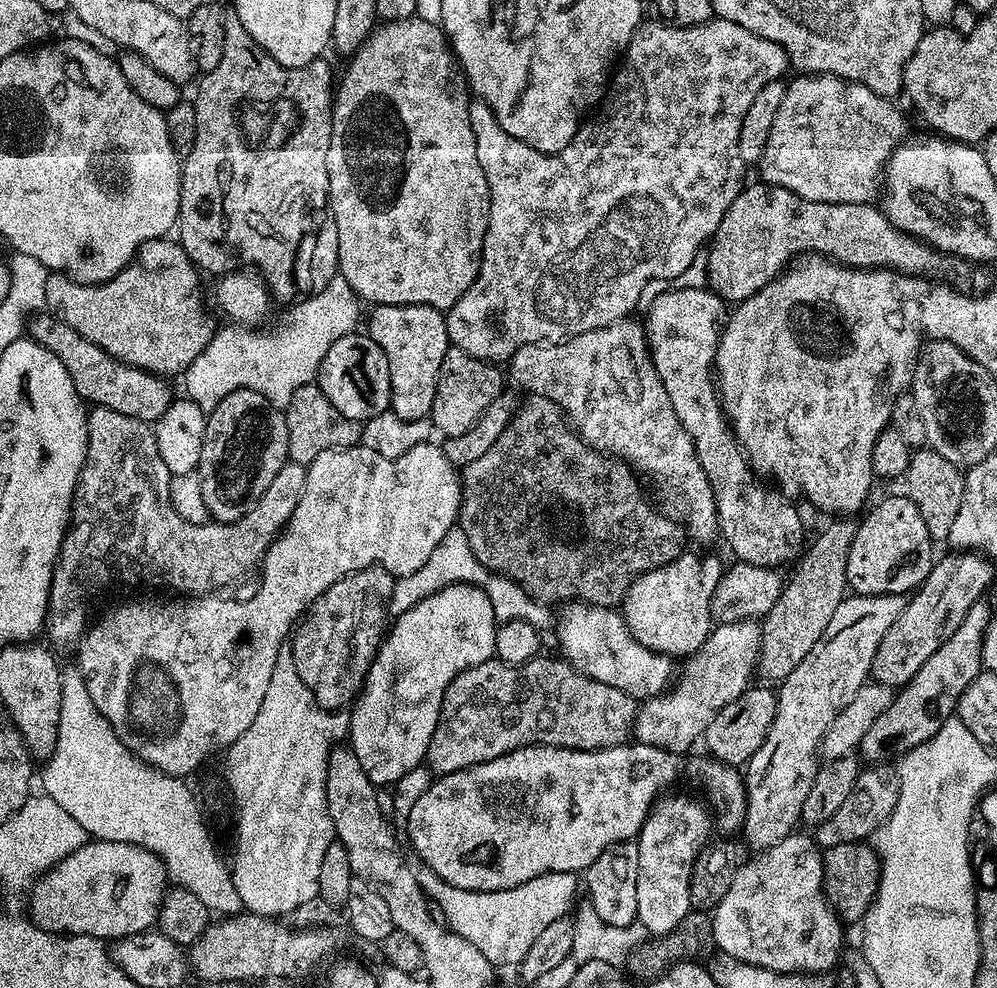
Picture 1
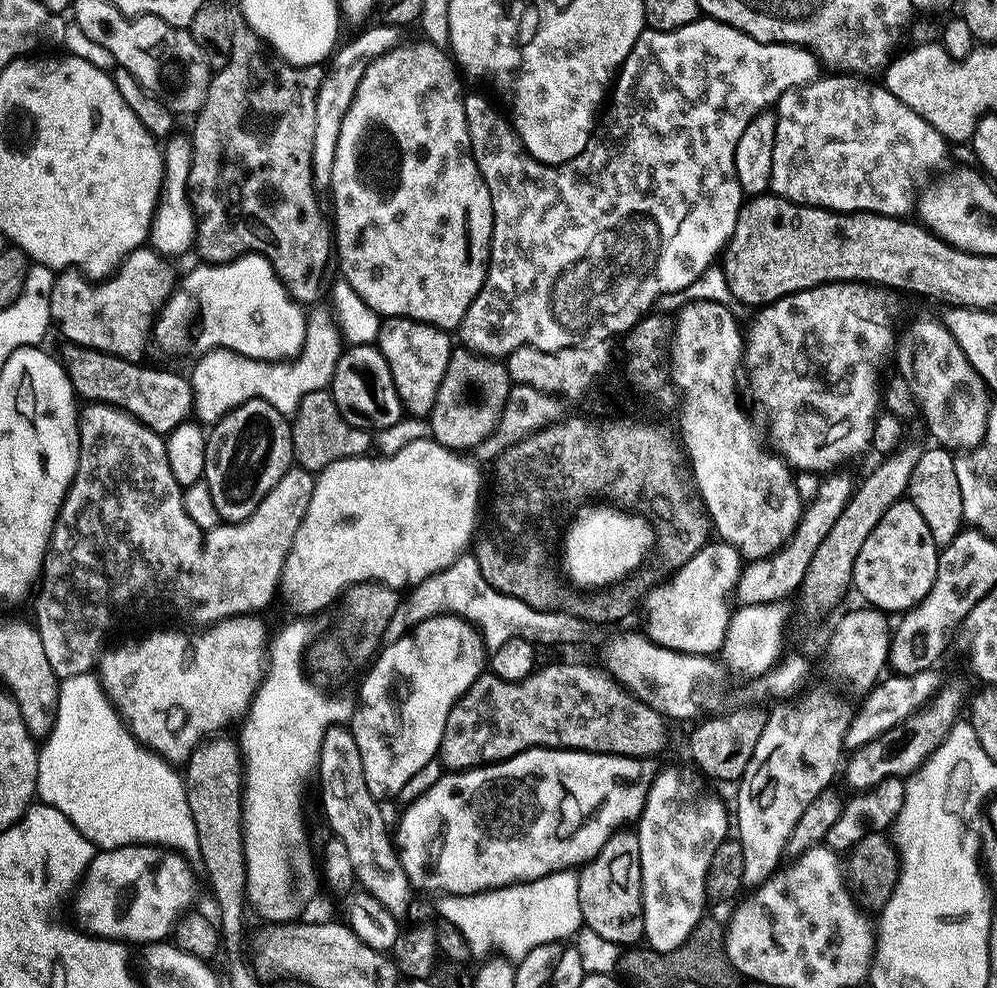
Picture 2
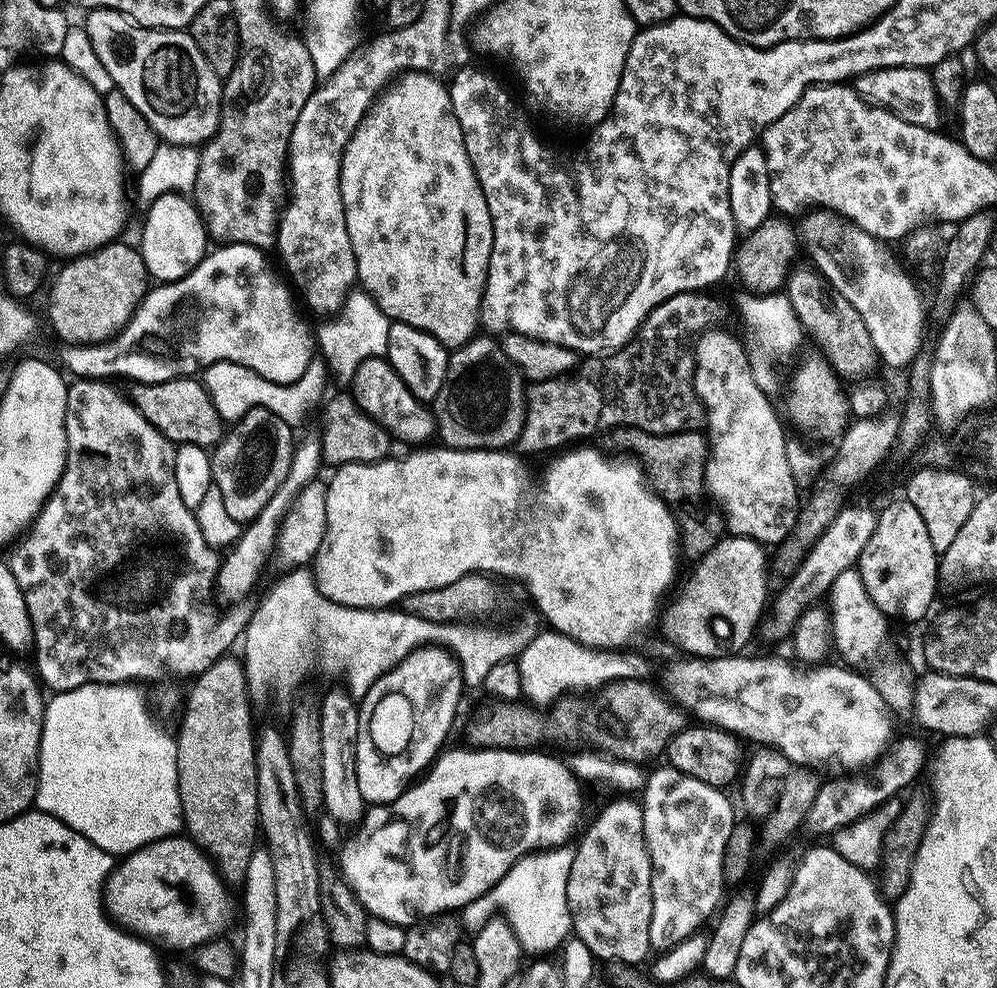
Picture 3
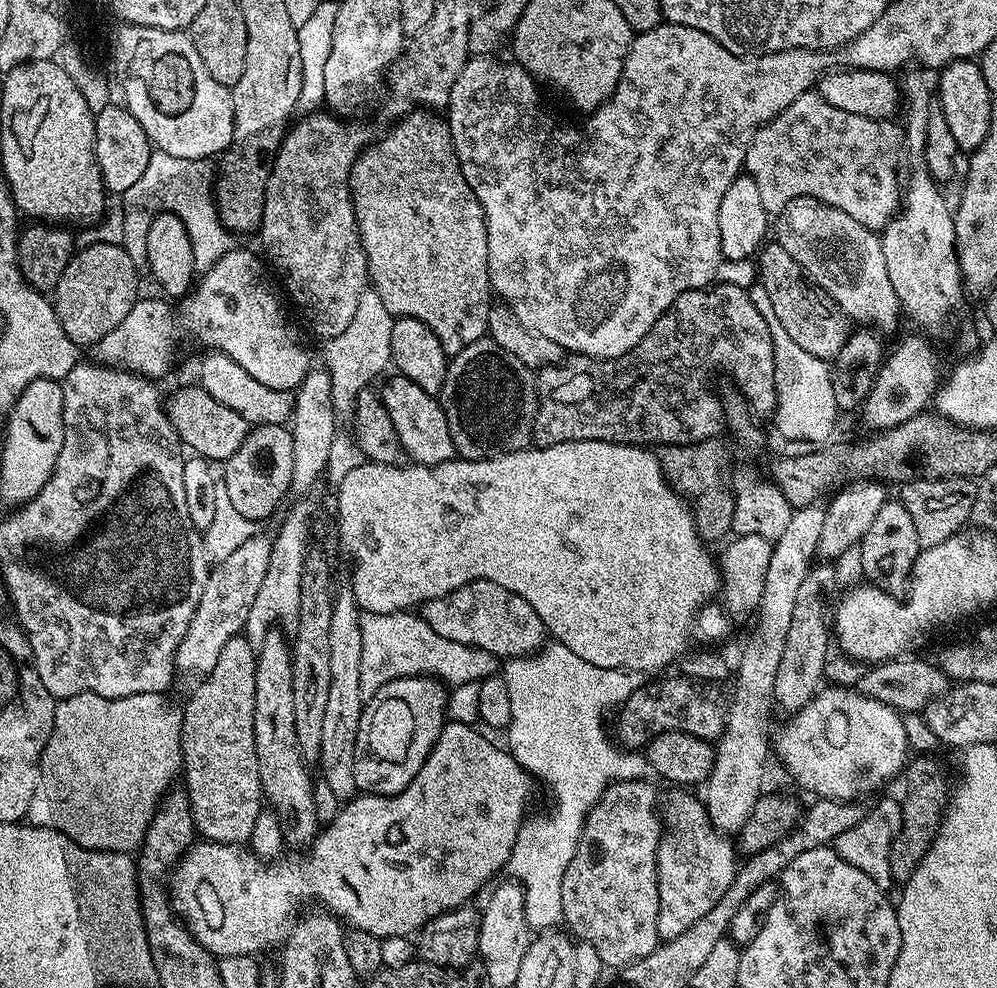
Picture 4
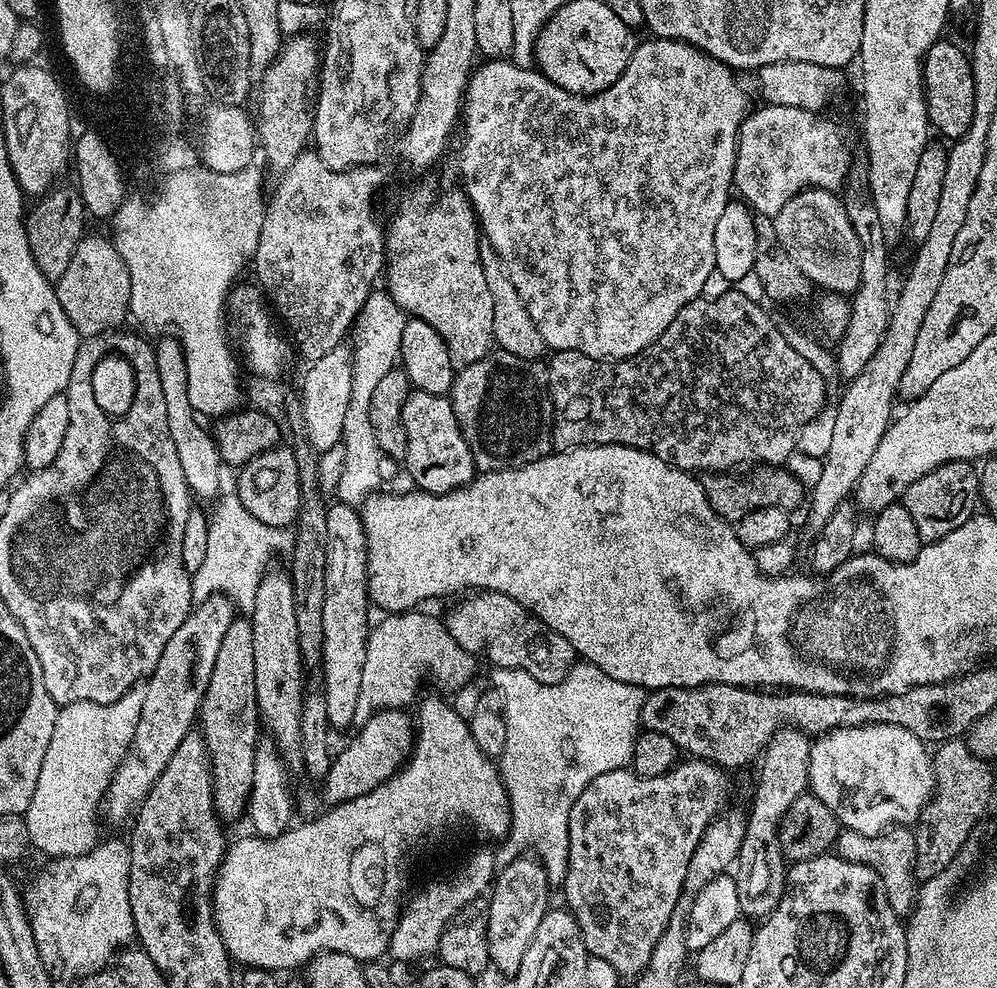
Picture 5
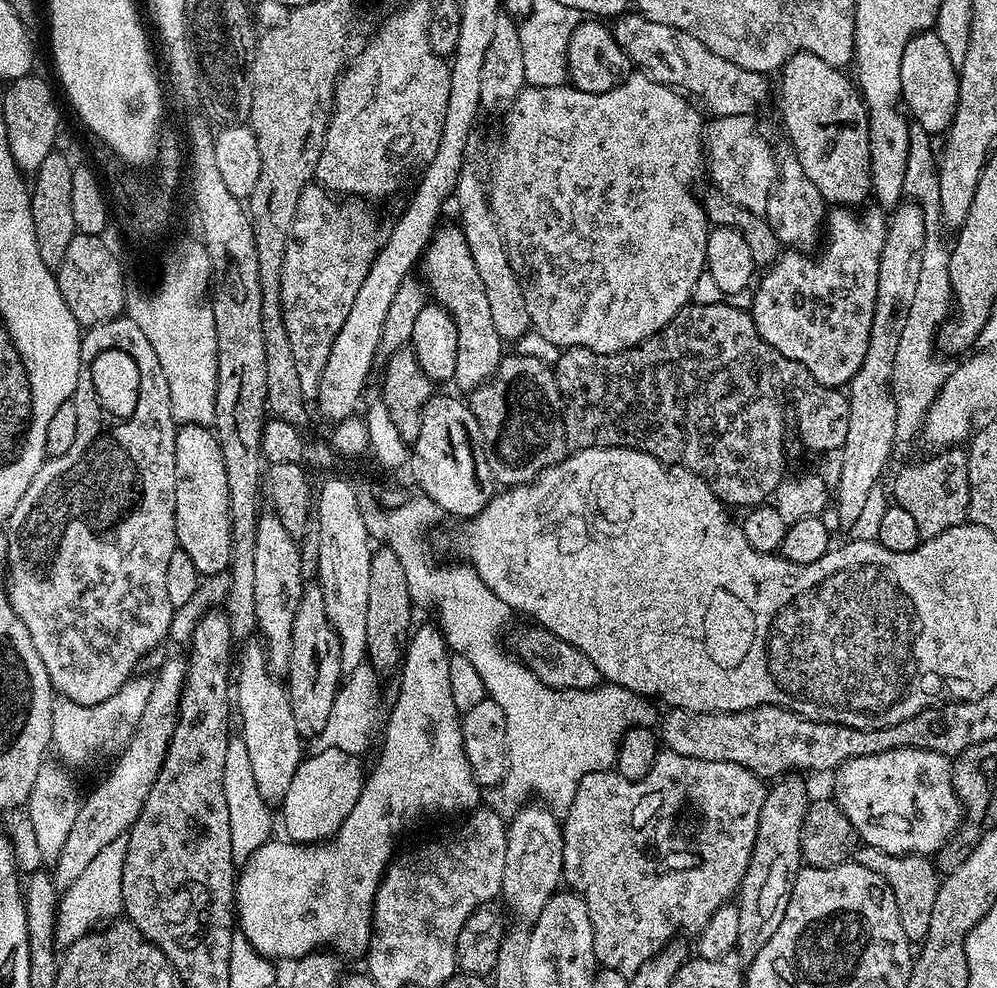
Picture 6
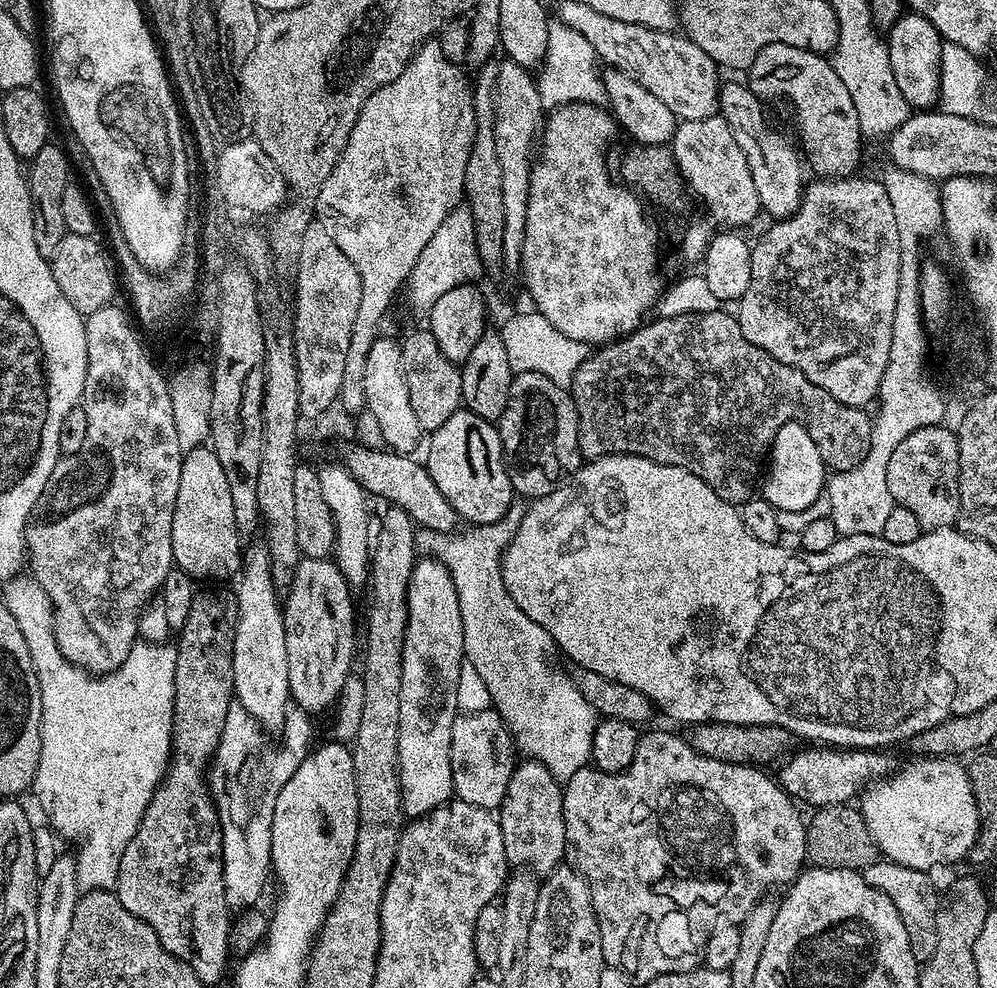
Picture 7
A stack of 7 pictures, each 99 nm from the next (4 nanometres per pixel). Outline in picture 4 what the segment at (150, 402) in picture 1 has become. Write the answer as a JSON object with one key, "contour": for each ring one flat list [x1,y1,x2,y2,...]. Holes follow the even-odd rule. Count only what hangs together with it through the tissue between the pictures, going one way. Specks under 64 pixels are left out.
{"contour":[[199,386,180,388,176,396,170,397,169,400,167,397,166,411,168,420,174,426,185,449,204,457,209,462,228,460,230,454,234,454,238,446,242,446,250,431,250,422,242,414,238,414,238,410,222,406,222,402,210,398,208,391]]}

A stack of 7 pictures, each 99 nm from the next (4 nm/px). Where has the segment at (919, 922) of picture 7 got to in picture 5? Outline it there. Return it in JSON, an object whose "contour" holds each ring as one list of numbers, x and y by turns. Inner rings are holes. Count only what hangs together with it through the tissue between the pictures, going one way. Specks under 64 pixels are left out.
{"contour":[[897,826,886,832,879,832,877,836,860,834,858,830,844,828,836,837,834,852,846,862,854,862,874,870,874,874,878,874,878,878,882,878,882,886,890,898,890,906,896,911,896,915,901,918,912,915,918,895,918,881,914,871,916,867,916,833,911,827]]}

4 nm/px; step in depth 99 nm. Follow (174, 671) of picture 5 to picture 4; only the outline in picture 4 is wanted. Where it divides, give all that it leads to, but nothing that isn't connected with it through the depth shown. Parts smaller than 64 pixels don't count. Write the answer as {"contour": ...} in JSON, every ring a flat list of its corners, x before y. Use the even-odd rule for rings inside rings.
{"contour":[[253,534,230,558,219,561,209,571,208,581,202,590,202,598,194,610,194,618,190,618,190,626,176,648,177,673,185,672,188,676,203,678,210,670,214,670,214,662,218,662,218,654,222,654,222,646,230,642,230,638,241,635,245,631,247,615,250,614,254,600,267,577,270,566,274,540,271,535]]}

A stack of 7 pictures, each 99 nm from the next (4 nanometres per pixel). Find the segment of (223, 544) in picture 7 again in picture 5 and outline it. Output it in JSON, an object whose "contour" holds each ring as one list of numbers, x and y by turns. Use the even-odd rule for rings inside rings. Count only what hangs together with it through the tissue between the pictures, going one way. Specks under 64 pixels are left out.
{"contour":[[173,333,161,335,154,344,155,364,158,366,158,378,162,385,162,394,166,403,167,425,174,441,182,472,186,476,189,491,197,498,215,499,222,488,220,468,222,461,216,448,215,437,200,424,199,415,190,406,189,387,185,352,181,342]]}

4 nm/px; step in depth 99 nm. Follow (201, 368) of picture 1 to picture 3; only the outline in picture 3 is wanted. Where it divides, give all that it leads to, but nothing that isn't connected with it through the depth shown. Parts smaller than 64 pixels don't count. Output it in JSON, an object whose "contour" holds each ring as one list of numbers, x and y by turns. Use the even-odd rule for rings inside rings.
{"contour":[[313,358,310,366,306,366,306,374,302,374,302,378,293,384,275,384,246,366,223,360,204,369,202,383,208,391,208,397,214,402,214,410,218,410,220,416,223,412,241,412,244,416,255,408,265,408,270,410,270,414,277,414,288,425,298,428,306,416,311,414,312,407,316,403,317,407,325,399,324,387,330,384,330,377,328,367,319,358]]}

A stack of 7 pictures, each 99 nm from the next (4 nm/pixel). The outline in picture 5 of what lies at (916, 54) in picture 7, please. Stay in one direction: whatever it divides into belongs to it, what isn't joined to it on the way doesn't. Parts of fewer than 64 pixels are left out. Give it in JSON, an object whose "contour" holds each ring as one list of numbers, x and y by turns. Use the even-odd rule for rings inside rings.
{"contour":[[941,38,936,44,930,46,923,59,924,94,928,122,933,129,936,128,944,136,949,136,949,141,955,142,966,134,970,122,974,118,974,74,969,53,964,52,956,44,951,44,947,38]]}

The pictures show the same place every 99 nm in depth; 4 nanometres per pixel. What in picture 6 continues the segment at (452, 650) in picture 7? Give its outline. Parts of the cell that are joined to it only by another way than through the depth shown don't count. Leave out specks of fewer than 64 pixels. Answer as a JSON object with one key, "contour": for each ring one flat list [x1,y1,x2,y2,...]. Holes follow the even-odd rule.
{"contour":[[435,623,418,628,411,633,402,653,400,689,396,692,396,701,384,728,384,749,380,752,380,761,367,773,358,802,354,802,354,810,346,814,346,822,342,822,335,836,323,842,293,842,287,838,268,840,258,846,258,850,254,850,252,857,243,861,239,869,234,901,234,916,239,931,244,933,256,952,273,962,295,962,329,946,345,957,363,957,372,943,376,891,384,869,394,856,392,839,415,816,432,816,435,812,467,813,481,803,482,788,472,776,470,762,462,746,461,717,454,706,454,697,450,695,448,643]]}

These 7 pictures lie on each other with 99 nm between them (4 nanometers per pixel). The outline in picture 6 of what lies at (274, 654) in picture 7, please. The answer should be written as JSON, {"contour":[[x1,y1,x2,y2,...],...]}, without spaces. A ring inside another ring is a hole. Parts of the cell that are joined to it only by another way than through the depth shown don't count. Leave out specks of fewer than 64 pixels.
{"contour":[[248,642,238,652,238,667,234,672,234,708,240,711,240,720,244,725,238,732,239,739,250,754,250,768,254,770,254,780,262,798,270,806,283,805,286,790,290,790,290,781,294,779,294,770,298,770,306,755,302,738,294,727,294,710,290,710,290,698,287,687,280,684,277,677,268,669,268,653,263,643]]}

